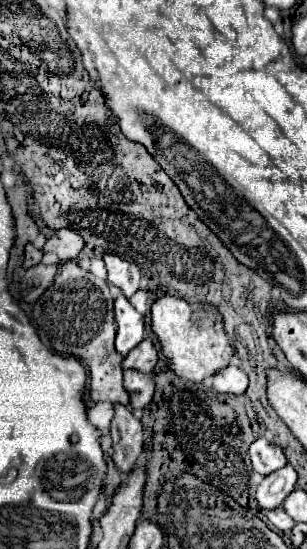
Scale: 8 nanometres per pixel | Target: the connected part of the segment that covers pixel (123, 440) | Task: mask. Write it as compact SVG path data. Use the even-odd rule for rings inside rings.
M115 405L115 417L111 421L113 439L113 463L121 473L131 473L143 451L143 431L139 419L123 407Z

